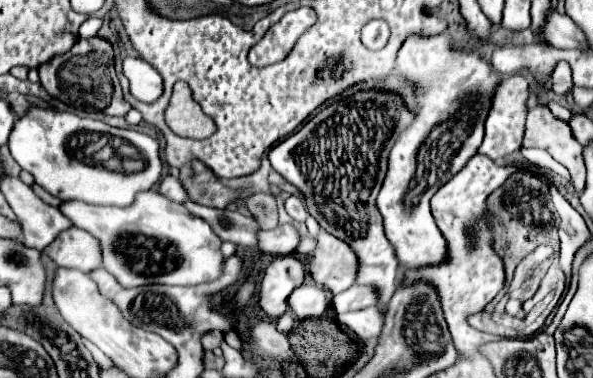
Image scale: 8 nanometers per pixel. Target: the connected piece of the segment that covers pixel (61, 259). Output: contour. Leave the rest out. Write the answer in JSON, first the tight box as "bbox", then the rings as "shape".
{"bbox":[45,227,103,273],"shape":[[[71,227],[61,233],[45,251],[59,267],[91,273],[103,265],[99,241],[79,227]]]}

